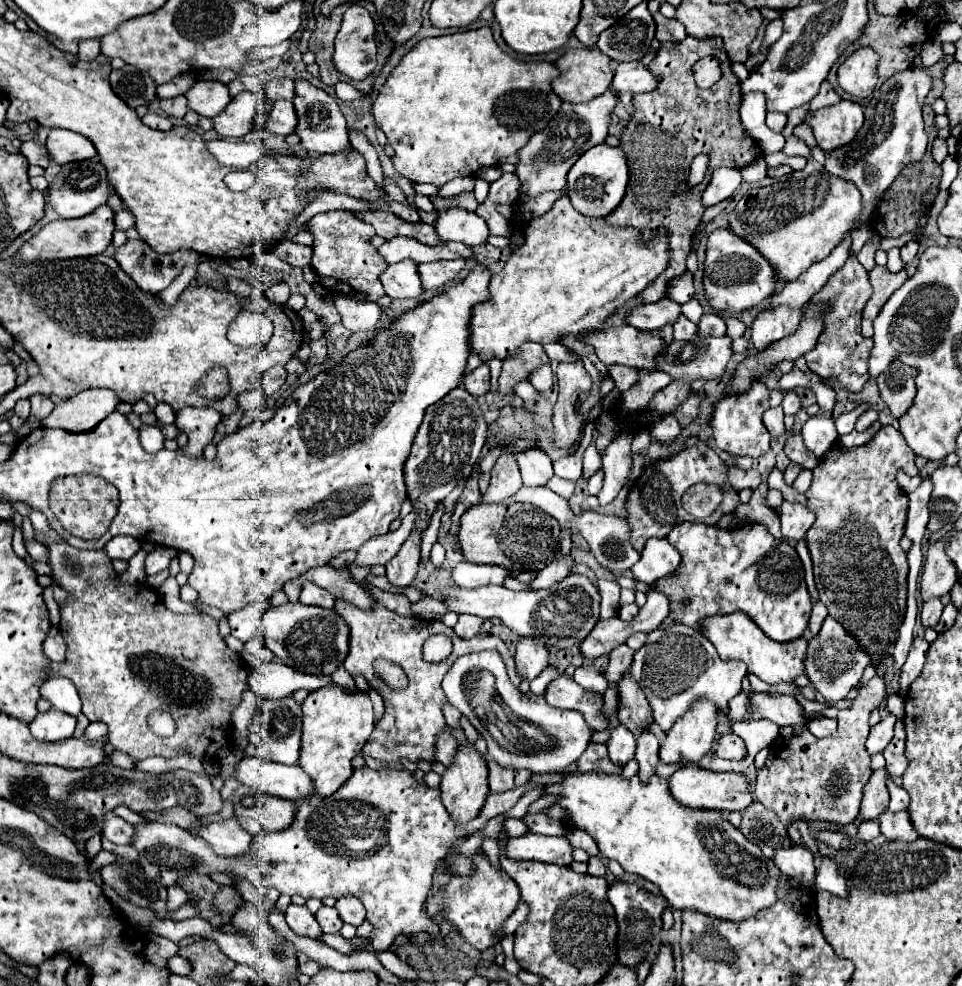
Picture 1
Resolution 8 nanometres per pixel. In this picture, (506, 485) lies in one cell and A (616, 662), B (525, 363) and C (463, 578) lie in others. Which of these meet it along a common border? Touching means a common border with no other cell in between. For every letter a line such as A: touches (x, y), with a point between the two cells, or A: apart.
A: apart
B: apart
C: apart

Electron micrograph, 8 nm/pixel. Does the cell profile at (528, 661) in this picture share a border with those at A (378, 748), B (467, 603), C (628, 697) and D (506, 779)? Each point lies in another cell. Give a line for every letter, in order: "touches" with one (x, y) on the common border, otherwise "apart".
A: touches (514, 668)
B: touches (537, 639)
C: apart
D: apart

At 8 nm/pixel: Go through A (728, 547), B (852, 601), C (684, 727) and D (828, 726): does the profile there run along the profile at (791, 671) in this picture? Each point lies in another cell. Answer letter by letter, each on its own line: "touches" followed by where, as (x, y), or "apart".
A: touches (753, 621)
B: apart
C: apart
D: apart

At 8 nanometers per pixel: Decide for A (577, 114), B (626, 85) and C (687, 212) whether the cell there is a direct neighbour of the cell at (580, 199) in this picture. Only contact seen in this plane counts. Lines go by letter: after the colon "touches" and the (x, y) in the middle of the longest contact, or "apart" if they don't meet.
A: touches (577, 160)
B: apart
C: touches (628, 180)

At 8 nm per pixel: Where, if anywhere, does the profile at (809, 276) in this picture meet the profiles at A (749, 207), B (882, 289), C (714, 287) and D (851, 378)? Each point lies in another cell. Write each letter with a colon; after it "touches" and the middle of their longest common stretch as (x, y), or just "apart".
A: touches (815, 262)
B: apart
C: touches (777, 290)
D: touches (828, 277)

